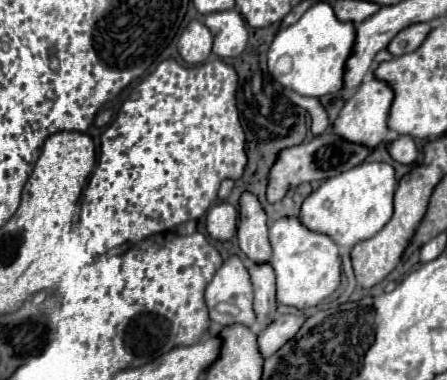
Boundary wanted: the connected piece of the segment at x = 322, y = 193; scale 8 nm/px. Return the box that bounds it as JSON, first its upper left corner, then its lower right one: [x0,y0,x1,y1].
[300,162,396,248]

